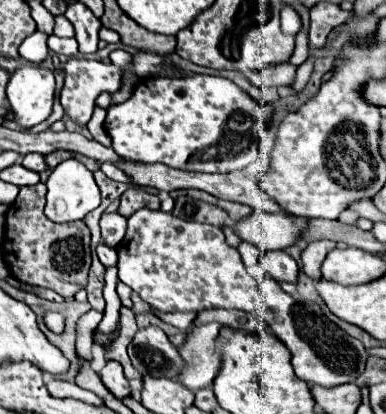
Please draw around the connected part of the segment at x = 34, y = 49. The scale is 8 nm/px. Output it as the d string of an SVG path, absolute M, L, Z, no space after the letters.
M34 32L20 44L20 56L32 64L42 64L50 56L46 40L48 40L48 34Z

